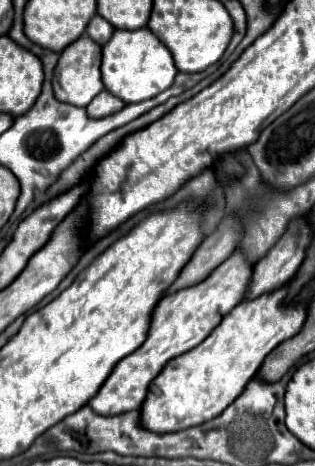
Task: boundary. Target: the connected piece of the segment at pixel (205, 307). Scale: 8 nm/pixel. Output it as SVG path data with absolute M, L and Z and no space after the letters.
M232 254L200 284L162 298L152 312L148 336L142 342L142 346L116 364L116 368L106 378L100 392L88 402L88 406L102 416L118 416L130 410L138 410L146 396L148 384L164 368L164 364L198 346L222 322L222 318L236 304L240 304L240 300L246 294L250 276L252 268L246 264L246 260L240 254Z

